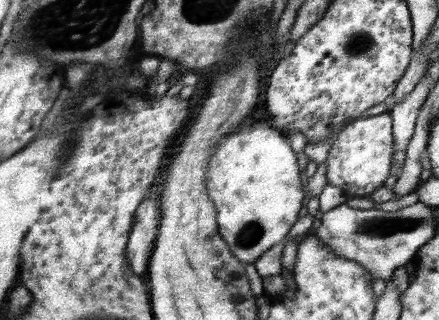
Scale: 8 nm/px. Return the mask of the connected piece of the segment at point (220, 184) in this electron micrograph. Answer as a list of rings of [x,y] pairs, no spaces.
[[[264,124],[243,125],[221,140],[209,161],[205,185],[217,209],[220,235],[244,263],[254,263],[290,232],[304,202],[296,154],[282,134]]]

